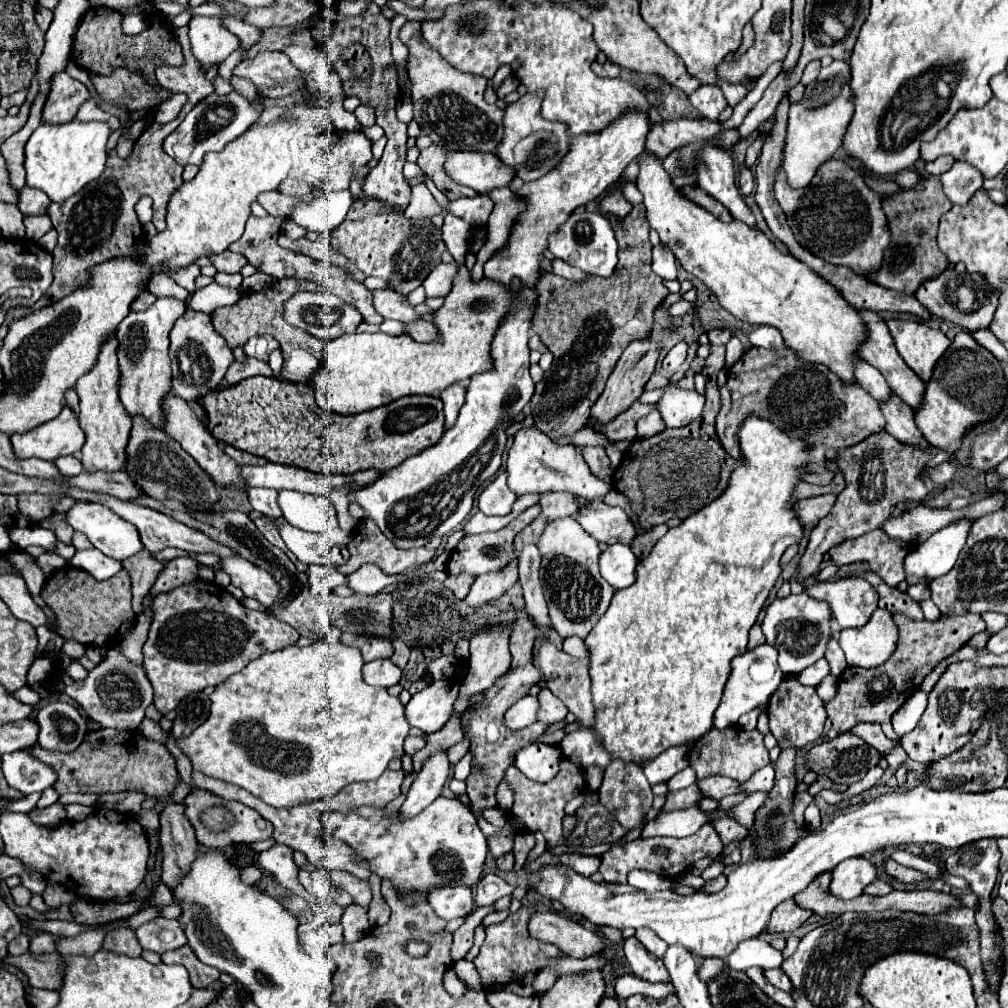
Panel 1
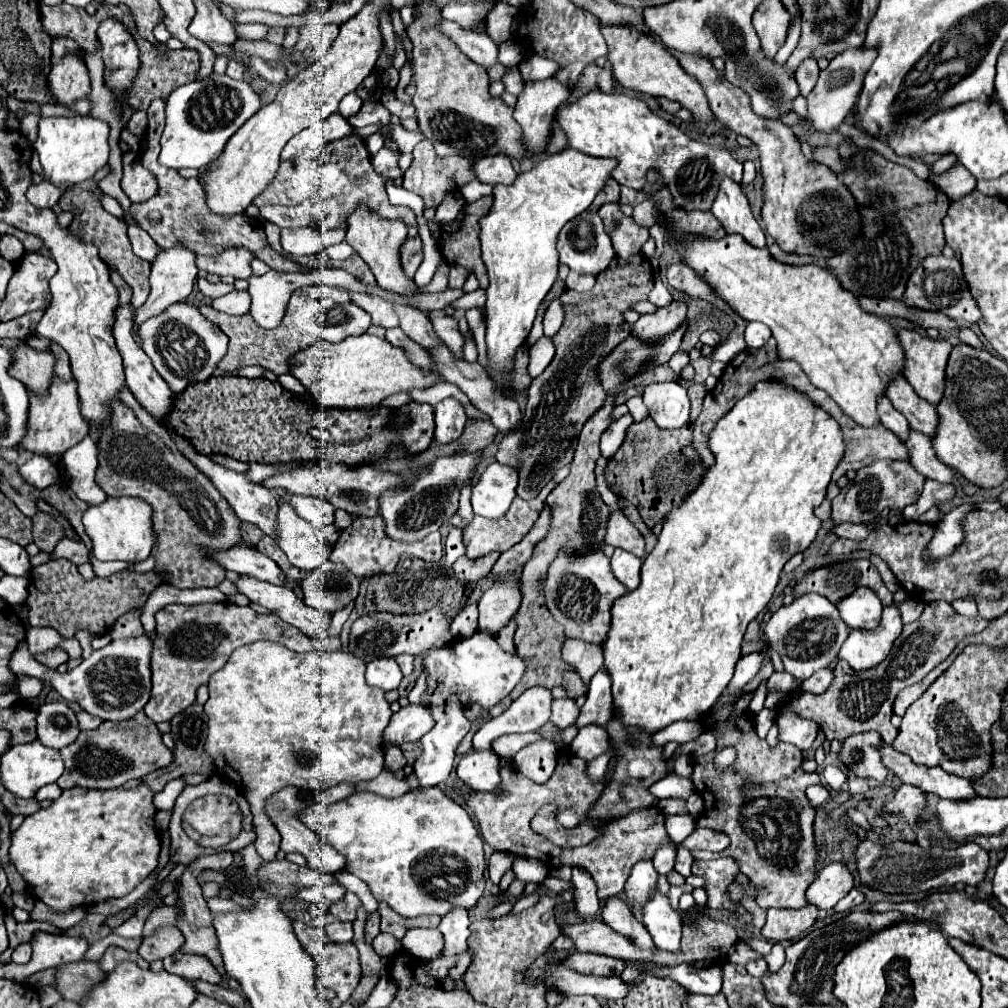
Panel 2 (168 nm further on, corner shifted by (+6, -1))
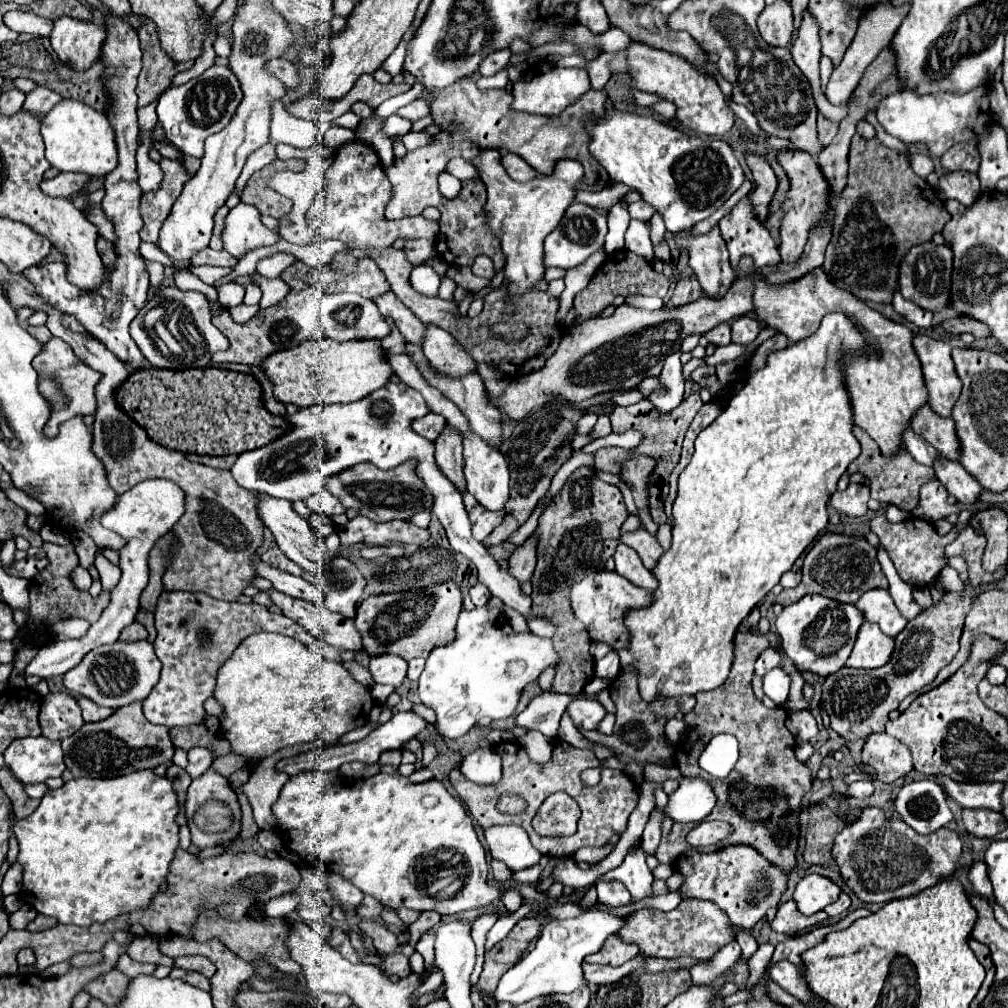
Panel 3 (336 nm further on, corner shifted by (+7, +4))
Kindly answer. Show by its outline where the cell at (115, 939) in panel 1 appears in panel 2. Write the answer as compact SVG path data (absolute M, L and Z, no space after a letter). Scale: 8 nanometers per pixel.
M109 947L97 963L99 963L99 967L101 967L105 973L109 973L109 971L113 971L113 967L117 965L117 961L121 963L121 961L125 961L125 959L137 963L141 969L147 969L147 967L149 967L149 963L147 963L139 953L135 953L135 951L125 951L125 949L121 949L121 947Z

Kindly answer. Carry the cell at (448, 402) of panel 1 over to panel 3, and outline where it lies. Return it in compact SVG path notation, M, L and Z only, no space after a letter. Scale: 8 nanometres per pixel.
M450 426L440 434L440 440L436 440L436 464L440 472L444 472L444 476L448 476L452 484L456 484L456 490L464 494L466 484L462 474L462 466L464 466L462 438L460 438L460 432L456 432Z

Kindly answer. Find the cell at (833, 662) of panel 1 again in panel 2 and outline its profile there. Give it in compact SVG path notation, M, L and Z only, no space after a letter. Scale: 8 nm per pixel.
M821 669L813 673L809 679L805 679L801 689L809 693L823 693L831 685L831 681L833 681L833 669Z

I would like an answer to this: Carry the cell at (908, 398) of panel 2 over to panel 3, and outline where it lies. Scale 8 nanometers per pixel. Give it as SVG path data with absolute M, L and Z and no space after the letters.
M922 406L912 420L912 430L928 440L946 460L956 462L960 458L960 440L956 440L956 426L952 424L952 418L936 416L930 406Z

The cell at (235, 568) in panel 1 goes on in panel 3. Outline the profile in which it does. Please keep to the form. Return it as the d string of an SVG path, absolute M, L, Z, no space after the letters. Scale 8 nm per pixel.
M278 590L268 592L270 598L282 612L292 618L296 624L300 624L304 630L308 630L312 636L318 640L340 648L340 650L350 650L350 652L362 652L362 640L360 632L356 632L354 620L344 618L342 614L330 612L324 606L304 602L292 596L282 596Z

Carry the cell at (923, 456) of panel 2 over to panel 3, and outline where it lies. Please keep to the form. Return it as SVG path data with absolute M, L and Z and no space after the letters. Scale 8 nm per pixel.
M938 458L934 464L936 478L946 486L946 490L956 496L956 500L964 506L978 502L982 486L962 468L960 462L950 462L946 458Z

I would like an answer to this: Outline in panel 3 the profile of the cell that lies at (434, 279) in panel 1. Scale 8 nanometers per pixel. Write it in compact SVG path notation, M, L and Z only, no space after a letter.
M478 256L478 258L474 260L474 264L472 264L472 272L474 272L476 276L482 276L482 278L492 278L492 276L496 274L494 264L492 264L492 260L490 260L488 256Z

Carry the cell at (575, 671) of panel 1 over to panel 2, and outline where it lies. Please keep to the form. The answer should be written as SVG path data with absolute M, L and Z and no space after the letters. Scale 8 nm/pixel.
M567 669L565 677L563 677L563 683L561 683L561 689L567 691L569 699L579 699L579 697L583 697L587 693L587 683L579 677L577 671Z

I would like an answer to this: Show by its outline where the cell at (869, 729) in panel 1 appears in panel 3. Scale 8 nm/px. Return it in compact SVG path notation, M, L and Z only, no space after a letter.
M938 776L938 782L944 784L946 794L954 798L962 808L992 808L1002 812L1002 790L1004 782L986 782L986 784L958 784L948 776Z

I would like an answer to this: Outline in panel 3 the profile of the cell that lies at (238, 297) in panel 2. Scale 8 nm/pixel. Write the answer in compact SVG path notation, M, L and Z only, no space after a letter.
M242 304L242 306L236 306L236 308L230 308L230 314L232 314L232 318L238 324L242 324L246 320L252 320L252 316L256 316L258 310L260 310L260 306L246 306L246 304Z

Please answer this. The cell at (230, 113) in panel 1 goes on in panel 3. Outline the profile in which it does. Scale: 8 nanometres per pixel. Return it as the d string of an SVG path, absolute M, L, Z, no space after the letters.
M210 66L202 76L190 80L184 86L170 88L160 96L158 102L158 122L166 132L166 138L180 148L184 154L202 158L204 140L210 134L224 130L228 120L234 116L242 100L238 78L226 66Z

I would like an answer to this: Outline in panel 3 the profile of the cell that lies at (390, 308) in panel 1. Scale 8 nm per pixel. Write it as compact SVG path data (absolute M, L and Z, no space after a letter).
M426 326L424 356L432 364L432 368L452 378L462 378L466 374L478 372L478 364L458 344L458 340L436 326Z

